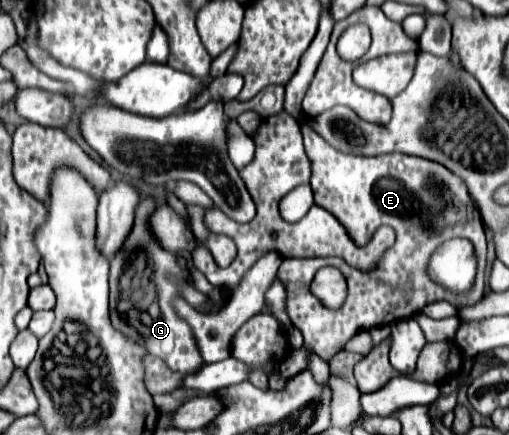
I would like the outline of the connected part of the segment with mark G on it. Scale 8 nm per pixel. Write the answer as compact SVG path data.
M144 196L136 206L136 218L130 234L110 260L110 320L118 332L144 346L148 354L162 358L170 370L190 374L200 370L204 360L192 328L176 314L172 306L172 300L180 296L182 286L188 284L188 278L178 264L178 256L174 252L166 252L160 240L152 236L152 212L156 212L156 200L152 196Z

